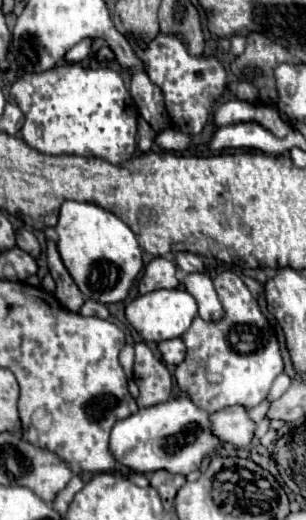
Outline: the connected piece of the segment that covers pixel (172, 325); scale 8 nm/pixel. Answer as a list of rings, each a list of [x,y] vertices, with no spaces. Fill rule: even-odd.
[[[184,288],[156,290],[150,294],[138,296],[126,306],[128,322],[140,332],[140,336],[146,342],[164,342],[170,338],[180,338],[190,328],[196,316],[198,316],[198,304],[194,302],[194,296],[188,294]]]

